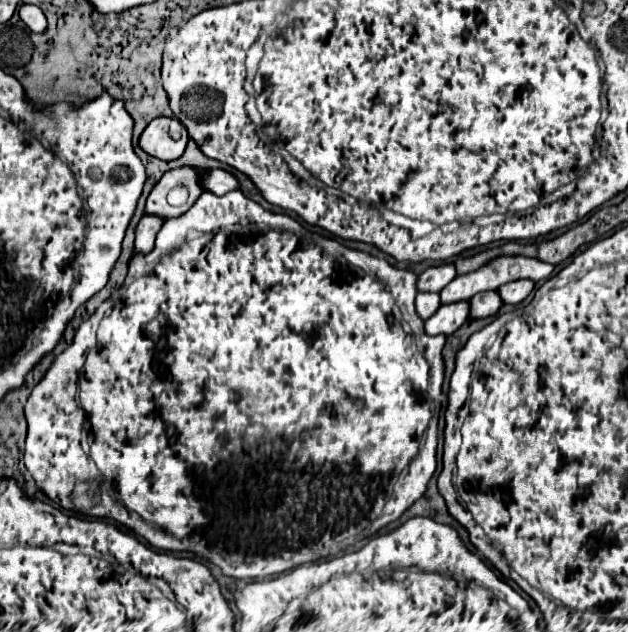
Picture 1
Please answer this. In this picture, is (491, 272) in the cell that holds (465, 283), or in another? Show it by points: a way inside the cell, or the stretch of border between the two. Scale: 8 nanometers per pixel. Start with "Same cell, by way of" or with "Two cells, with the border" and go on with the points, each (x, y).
Same cell, by way of (478, 276)

